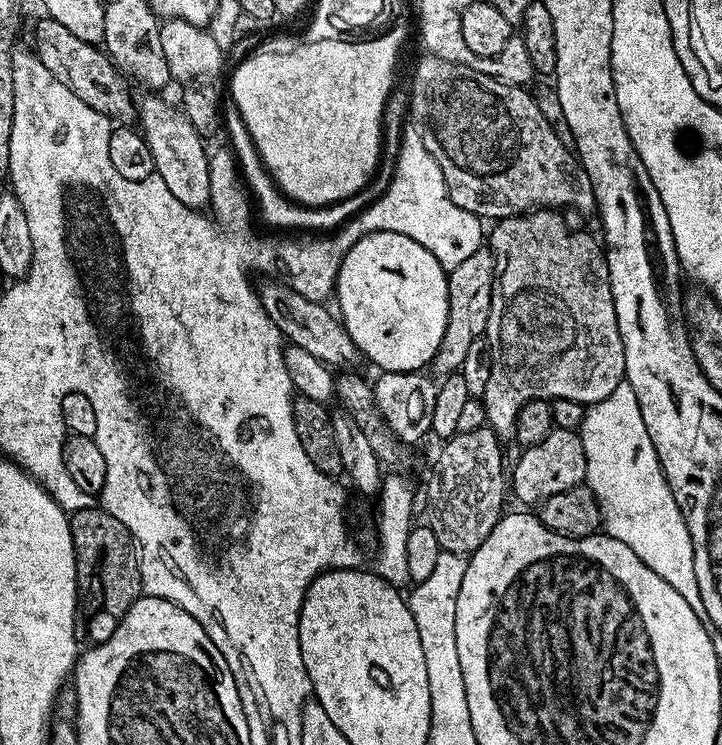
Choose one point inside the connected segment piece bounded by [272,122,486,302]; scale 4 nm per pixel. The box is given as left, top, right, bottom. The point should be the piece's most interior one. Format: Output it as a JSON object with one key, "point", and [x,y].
{"point":[415,203]}

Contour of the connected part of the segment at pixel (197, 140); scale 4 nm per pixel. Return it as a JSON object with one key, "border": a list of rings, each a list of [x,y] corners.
{"border":[[[144,94],[138,100],[138,128],[142,133],[152,155],[152,167],[155,175],[162,178],[170,194],[178,198],[188,208],[203,209],[210,200],[209,153],[204,152],[205,141],[194,130],[194,126],[185,118],[183,111],[171,108],[156,94]]]}

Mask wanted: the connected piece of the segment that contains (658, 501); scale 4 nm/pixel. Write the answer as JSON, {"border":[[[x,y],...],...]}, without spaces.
{"border":[[[619,384],[602,402],[587,405],[578,431],[586,454],[586,487],[600,505],[603,531],[626,542],[646,566],[694,564],[690,530],[678,502],[674,502],[654,442],[646,434],[646,422],[642,422],[642,410],[631,386]]]}

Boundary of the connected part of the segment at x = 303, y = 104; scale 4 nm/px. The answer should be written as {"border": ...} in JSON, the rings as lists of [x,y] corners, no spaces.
{"border":[[[399,34],[388,36],[376,44],[311,44],[294,50],[284,52],[267,52],[262,54],[259,50],[253,51],[253,56],[248,56],[232,72],[232,87],[230,93],[237,103],[238,113],[242,122],[249,131],[250,138],[257,148],[257,154],[265,166],[265,170],[272,176],[273,182],[289,200],[310,208],[320,208],[324,205],[336,204],[340,200],[348,199],[363,186],[372,180],[380,163],[382,126],[384,122],[384,107],[387,98],[394,89],[392,79],[396,76],[396,55],[405,43]]]}

